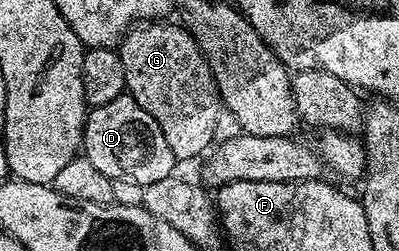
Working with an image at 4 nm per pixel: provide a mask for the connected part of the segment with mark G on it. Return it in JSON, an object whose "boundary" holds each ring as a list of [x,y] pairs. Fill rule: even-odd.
{"boundary":[[[152,20],[137,25],[120,39],[118,49],[122,68],[126,68],[127,93],[138,100],[138,104],[142,104],[142,108],[146,108],[154,120],[158,120],[158,128],[162,128],[162,136],[166,136],[166,144],[170,144],[170,152],[174,152],[177,160],[196,158],[214,143],[214,127],[222,108],[220,93],[207,57],[193,40],[192,33],[185,30],[183,25],[167,26],[166,23],[164,20]]]}

